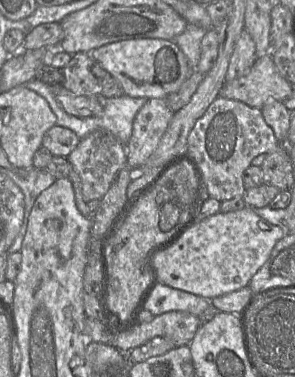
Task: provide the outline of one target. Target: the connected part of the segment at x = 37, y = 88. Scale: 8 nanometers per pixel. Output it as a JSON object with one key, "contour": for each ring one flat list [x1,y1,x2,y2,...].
{"contour":[[33,79,24,85,27,89,42,96,49,104,50,109,56,116,56,125,65,127,73,131,80,139,84,138,89,133,96,130,104,130,114,135,123,145,126,145,129,141,134,119,140,110,140,108,146,103,147,99,142,97,130,97,123,95,118,98,105,98,99,94,97,96,98,101,101,103,103,108,102,117,85,117,78,118,67,114,58,104,51,87,38,79]]}

